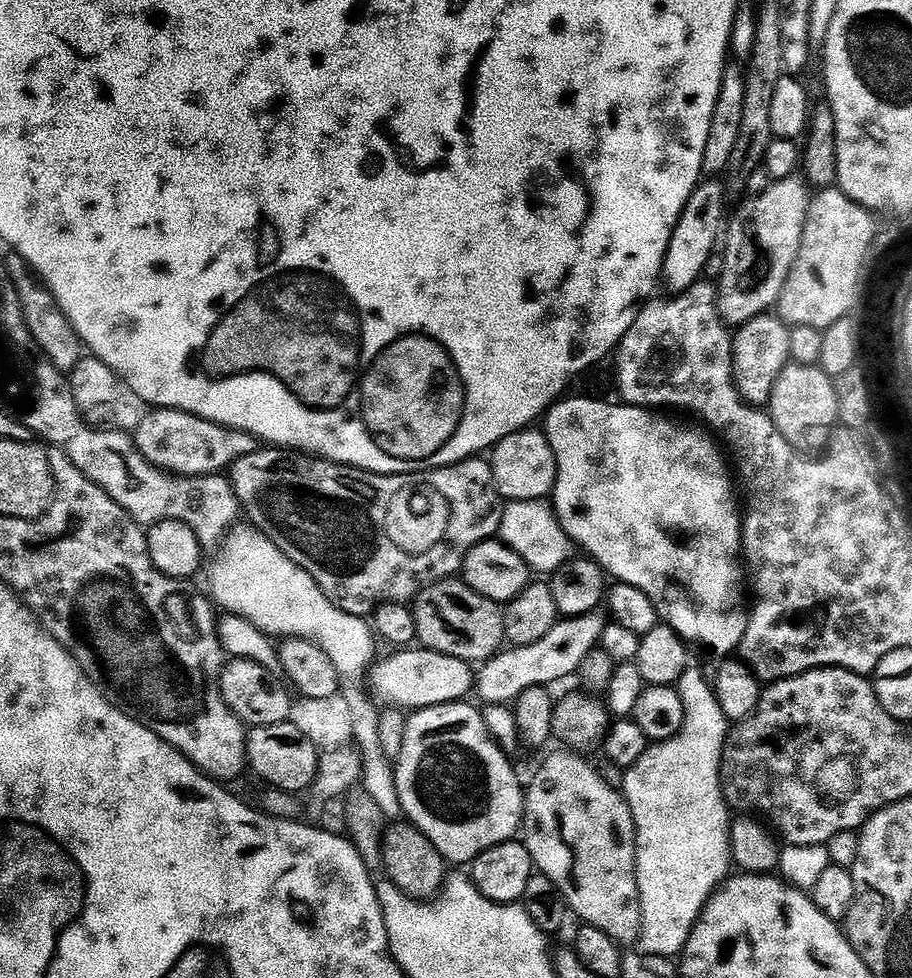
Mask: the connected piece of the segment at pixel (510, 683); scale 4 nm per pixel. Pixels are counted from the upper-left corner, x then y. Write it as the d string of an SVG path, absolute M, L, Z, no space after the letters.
M593 614L561 619L551 628L549 634L538 642L500 651L477 669L474 676L475 693L479 694L487 705L506 706L517 701L528 690L546 688L568 677L571 679L577 675L584 658L599 647L605 637L608 626L598 617L599 615Z

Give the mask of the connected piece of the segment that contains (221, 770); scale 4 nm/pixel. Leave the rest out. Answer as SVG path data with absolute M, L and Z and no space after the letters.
M200 704L196 708L194 715L184 719L181 724L176 724L172 728L165 730L165 740L173 747L179 749L188 760L191 760L202 772L211 776L217 782L230 784L230 781L238 779L250 766L250 752L248 756L248 734L244 726L245 721L240 719L235 712L225 705L218 708Z

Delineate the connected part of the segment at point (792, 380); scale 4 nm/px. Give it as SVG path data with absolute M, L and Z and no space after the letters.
M790 362L778 373L778 380L772 388L770 396L770 412L773 417L784 416L786 432L797 445L806 444L812 448L820 448L830 440L830 432L840 412L839 396L834 386L833 377L825 373L822 367L814 364L796 364Z

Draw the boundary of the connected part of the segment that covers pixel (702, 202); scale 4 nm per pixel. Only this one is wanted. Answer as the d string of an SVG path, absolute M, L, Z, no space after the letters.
M705 179L693 192L688 204L684 207L684 213L680 216L680 223L672 234L672 240L668 243L668 253L664 259L663 283L668 283L669 293L681 294L688 291L696 281L701 279L700 271L708 264L712 251L717 251L718 236L716 231L721 231L720 219L724 216L722 208L724 204L724 188L716 180Z

